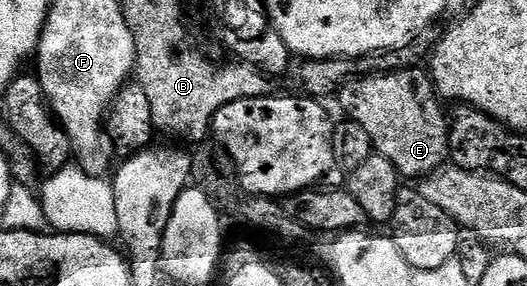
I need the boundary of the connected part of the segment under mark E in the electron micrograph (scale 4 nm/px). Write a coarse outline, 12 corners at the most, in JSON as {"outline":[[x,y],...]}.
{"outline":[[428,70],[353,77],[344,114],[397,174],[450,162]]}

